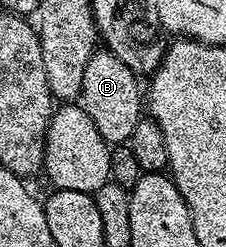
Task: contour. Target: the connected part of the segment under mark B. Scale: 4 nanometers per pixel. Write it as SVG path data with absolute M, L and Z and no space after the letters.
M107 49L96 50L90 57L83 74L79 103L106 143L126 144L143 117L143 91L142 88L140 91L139 83L134 71Z

